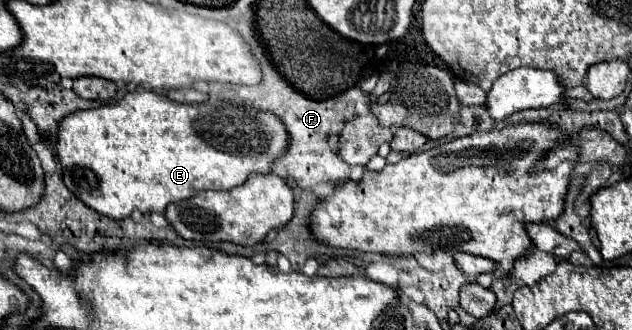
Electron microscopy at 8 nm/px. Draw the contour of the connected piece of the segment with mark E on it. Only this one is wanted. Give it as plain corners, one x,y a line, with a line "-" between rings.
136,87
132,93
128,93
116,105
104,105
104,107
90,109
90,111
76,111
76,113
64,117
62,123
60,123
60,133
58,133
58,143
56,143
56,151
58,151
60,163
62,163
66,187
76,197
80,197
88,207
92,207
94,211
98,211
102,215
108,215
112,219
126,219
126,217
130,217
130,213
134,209
138,209
142,213
164,213
170,203
178,203
178,201
190,199
190,197
194,197
202,189
206,189
206,191
208,189
212,189
212,191
228,191
232,187
238,187
252,173
270,173
272,165
278,159
284,157
288,147
290,147
290,135
288,135
282,119
278,115
270,113
270,111
256,111
254,107
222,101
222,125
220,125
220,101
216,101
216,103
206,101
206,103
198,103
198,105
184,105
184,103
170,101
166,95
158,95
158,93
154,93
152,89
146,89
146,87

